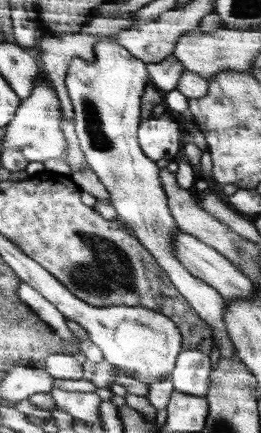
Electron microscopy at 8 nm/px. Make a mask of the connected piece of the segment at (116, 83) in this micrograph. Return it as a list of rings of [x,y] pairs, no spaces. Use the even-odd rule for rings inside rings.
[[[102,37],[95,44],[90,59],[73,57],[69,67],[67,67],[64,82],[74,111],[75,132],[80,149],[83,151],[90,169],[94,171],[99,182],[110,193],[110,204],[116,209],[116,215],[130,231],[133,231],[134,237],[159,261],[159,265],[168,273],[178,292],[194,306],[199,317],[202,317],[212,327],[214,339],[220,345],[220,357],[235,359],[237,350],[234,348],[234,342],[230,340],[229,331],[225,324],[227,299],[214,286],[207,285],[207,282],[195,277],[174,255],[173,241],[179,233],[179,227],[170,212],[169,198],[166,196],[165,187],[162,185],[161,171],[155,162],[146,157],[138,142],[139,125],[143,123],[141,121],[142,96],[150,79],[147,67],[146,62],[135,57],[130,50],[113,38],[105,39]]]

